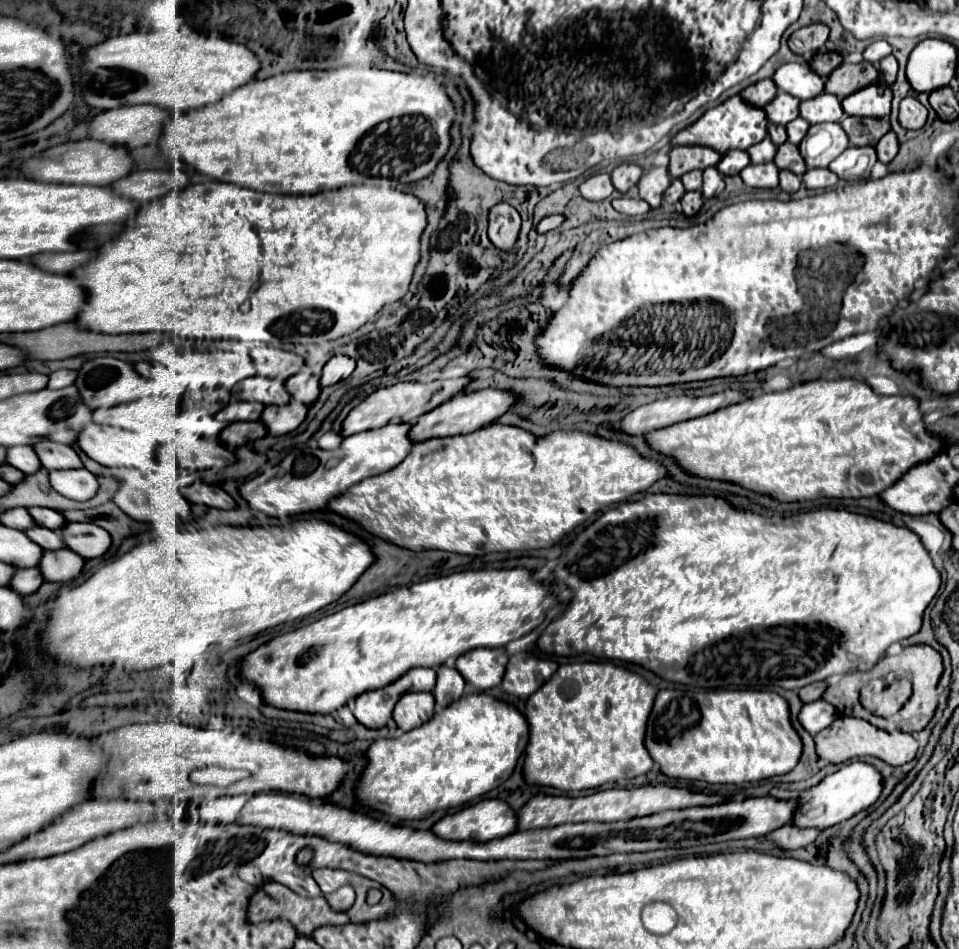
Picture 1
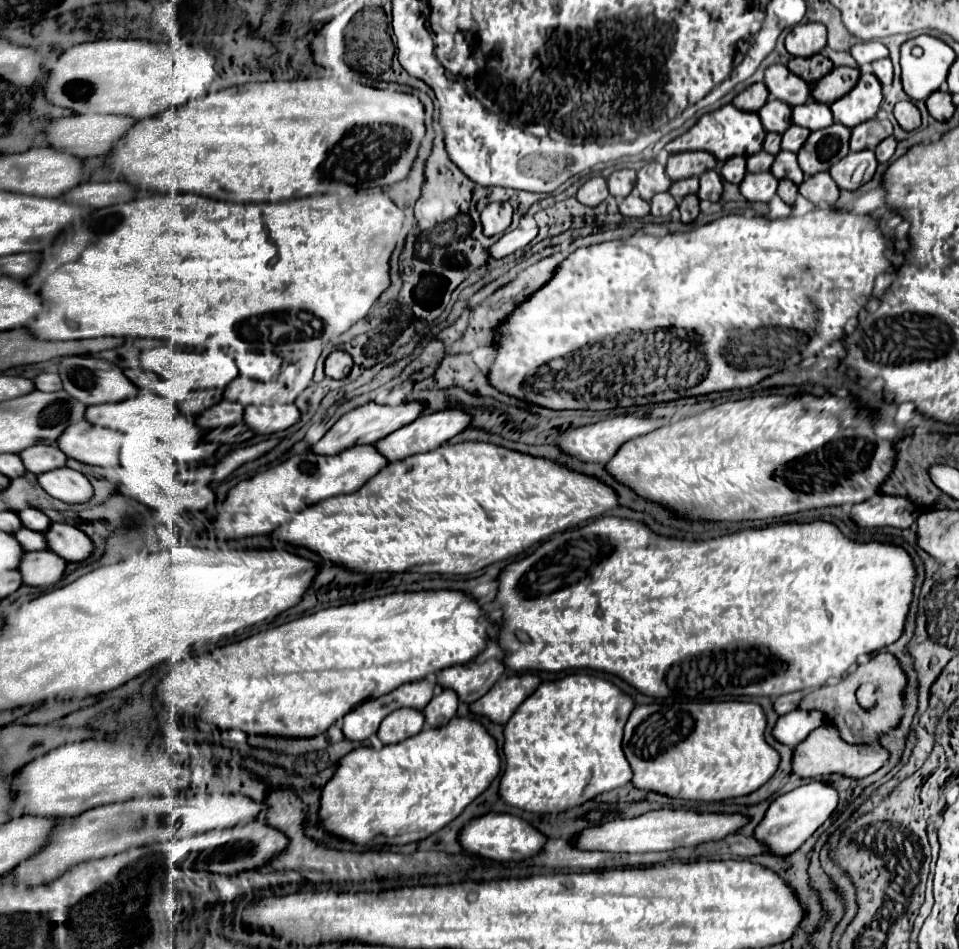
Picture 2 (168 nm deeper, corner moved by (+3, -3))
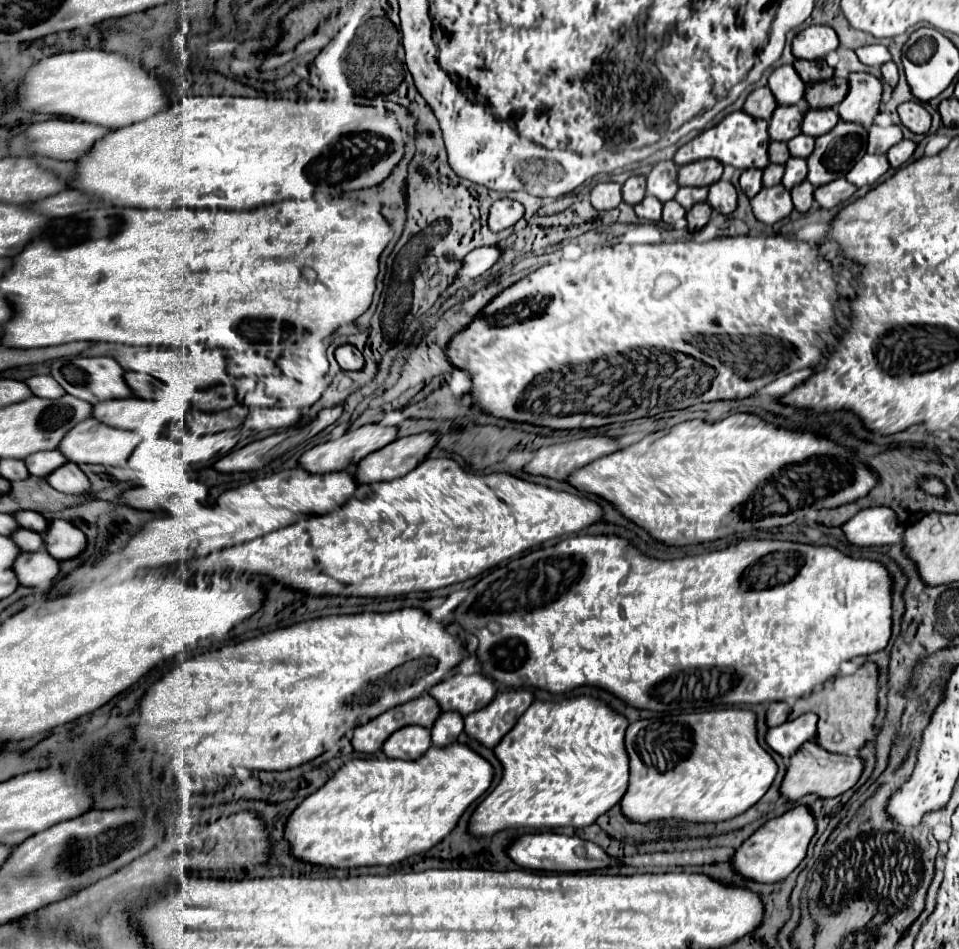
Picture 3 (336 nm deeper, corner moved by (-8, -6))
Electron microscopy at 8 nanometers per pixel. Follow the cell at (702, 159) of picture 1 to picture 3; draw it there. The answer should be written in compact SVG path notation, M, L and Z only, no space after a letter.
M713 159L693 161L679 169L679 185L681 187L709 187L719 181L723 175L723 165Z

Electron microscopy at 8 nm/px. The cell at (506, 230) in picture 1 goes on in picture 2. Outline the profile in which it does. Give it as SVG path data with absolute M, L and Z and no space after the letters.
M494 202L482 210L482 226L488 238L506 230L510 222L512 222L512 206L508 202Z

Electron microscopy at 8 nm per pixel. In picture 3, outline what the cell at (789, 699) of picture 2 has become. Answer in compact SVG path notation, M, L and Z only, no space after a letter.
M785 701L771 703L767 707L767 715L765 715L767 717L767 727L777 727L777 725L785 723L787 717L789 717L789 713L791 713L791 707Z

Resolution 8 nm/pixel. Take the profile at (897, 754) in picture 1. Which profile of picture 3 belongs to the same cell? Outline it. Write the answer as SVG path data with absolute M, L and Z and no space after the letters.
M805 743L805 745L801 745L801 749L793 757L789 757L787 771L781 781L779 793L787 801L797 801L805 795L817 795L819 799L831 799L831 797L837 797L843 791L851 789L857 783L861 769L863 769L863 761L859 757L829 753L821 747L817 747L815 743Z

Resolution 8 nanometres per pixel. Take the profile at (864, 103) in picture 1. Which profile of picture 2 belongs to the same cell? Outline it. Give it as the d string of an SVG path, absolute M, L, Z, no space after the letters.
M862 72L858 84L850 94L838 98L834 104L830 104L830 110L838 122L852 128L860 122L866 122L876 116L882 104L882 88L878 78L874 78L872 72Z

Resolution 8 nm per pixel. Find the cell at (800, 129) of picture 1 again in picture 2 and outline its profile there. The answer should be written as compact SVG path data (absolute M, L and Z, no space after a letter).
M792 124L790 130L786 130L786 134L782 134L782 150L790 150L790 152L798 152L802 148L802 144L806 142L810 130Z

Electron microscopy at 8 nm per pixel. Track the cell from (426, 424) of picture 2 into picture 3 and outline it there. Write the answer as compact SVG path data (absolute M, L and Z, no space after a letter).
M419 433L397 439L361 459L353 471L353 477L357 477L357 485L397 479L419 465L423 457L433 449L435 441L437 437L433 433Z

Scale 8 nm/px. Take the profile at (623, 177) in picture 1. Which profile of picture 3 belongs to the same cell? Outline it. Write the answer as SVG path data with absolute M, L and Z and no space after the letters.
M633 175L623 185L623 201L629 205L637 205L645 197L645 177Z

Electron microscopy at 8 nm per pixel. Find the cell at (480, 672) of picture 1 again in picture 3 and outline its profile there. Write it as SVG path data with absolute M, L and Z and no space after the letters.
M483 673L475 675L453 675L447 681L437 683L427 691L443 711L455 711L461 717L483 709L495 697L495 683Z

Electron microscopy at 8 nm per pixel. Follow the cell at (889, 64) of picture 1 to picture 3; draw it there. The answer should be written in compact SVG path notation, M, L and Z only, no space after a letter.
M889 61L889 63L885 63L885 65L881 67L881 75L883 75L883 79L885 79L885 83L887 83L887 85L891 85L891 87L895 87L895 85L897 85L899 73L897 73L897 67L895 67L895 63L893 63L893 61Z

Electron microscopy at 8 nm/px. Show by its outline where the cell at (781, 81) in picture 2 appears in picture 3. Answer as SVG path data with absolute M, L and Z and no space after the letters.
M781 65L769 75L769 89L779 105L797 105L805 95L805 83L793 65Z

